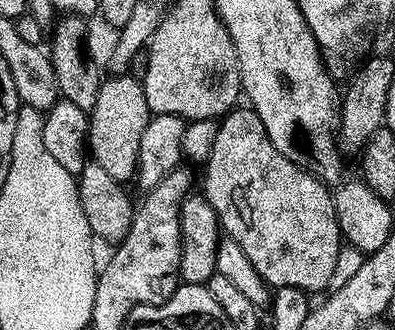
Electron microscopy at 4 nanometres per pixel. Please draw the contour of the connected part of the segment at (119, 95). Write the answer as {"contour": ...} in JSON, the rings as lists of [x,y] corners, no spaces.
{"contour":[[[126,72],[117,76],[107,77],[100,88],[100,96],[96,96],[94,109],[89,111],[90,141],[88,143],[89,157],[112,180],[126,184],[135,177],[138,168],[138,153],[140,152],[140,136],[144,136],[144,128],[148,128],[152,117],[141,81],[137,77],[129,78]]]}

